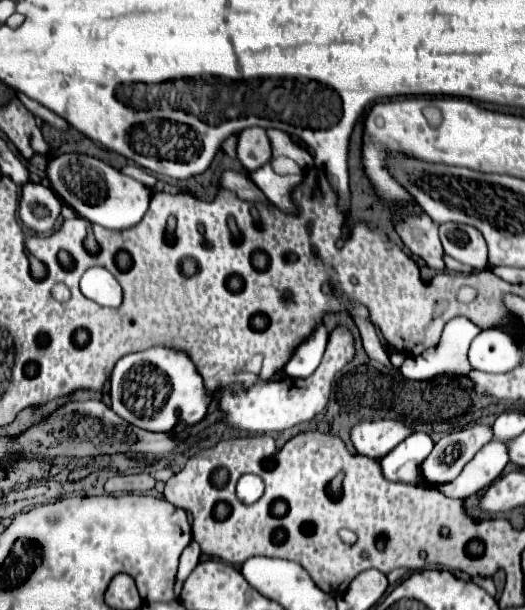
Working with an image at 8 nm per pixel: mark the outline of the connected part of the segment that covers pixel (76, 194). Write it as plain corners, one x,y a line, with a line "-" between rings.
65,153
49,161
47,177
53,189
85,219
97,223
107,229
127,229
137,225
149,209
151,189
143,183
115,171
107,163
79,155
79,153

